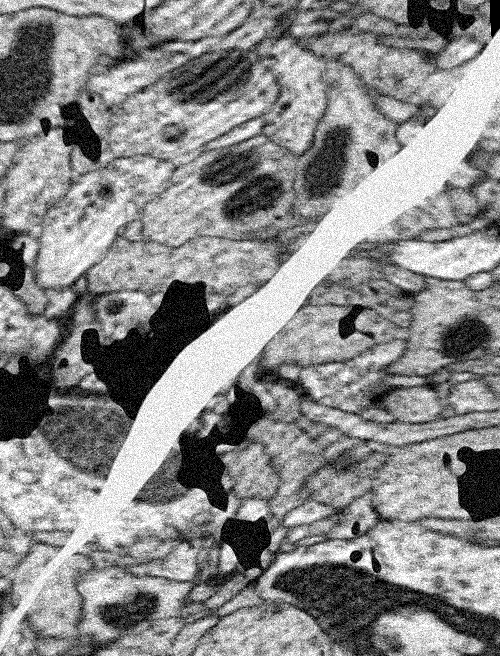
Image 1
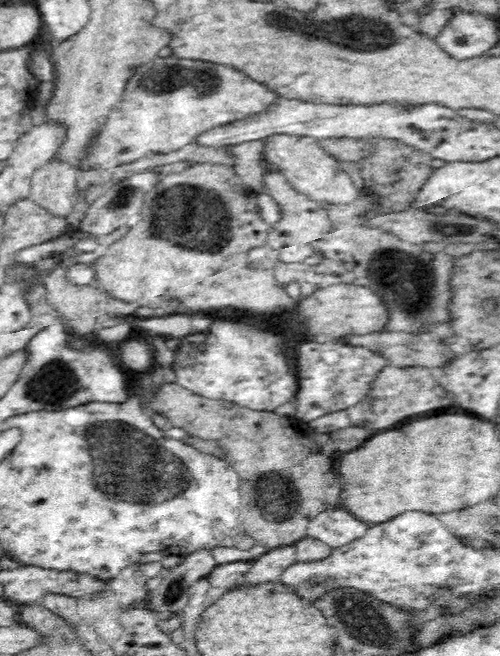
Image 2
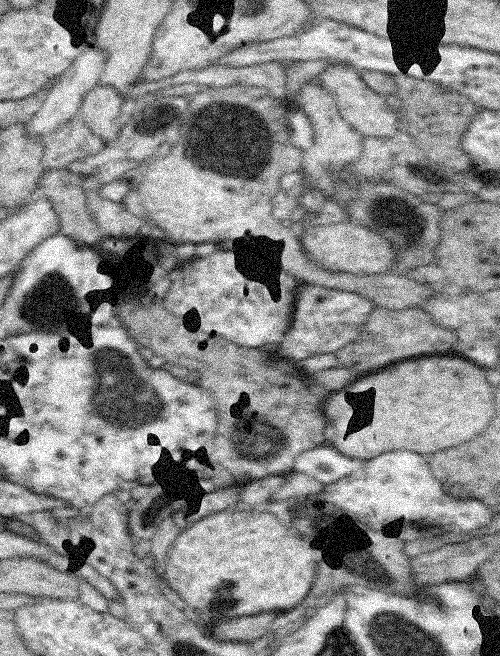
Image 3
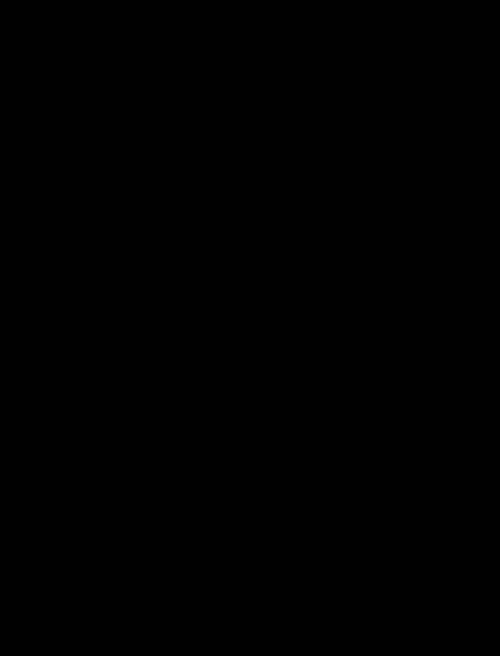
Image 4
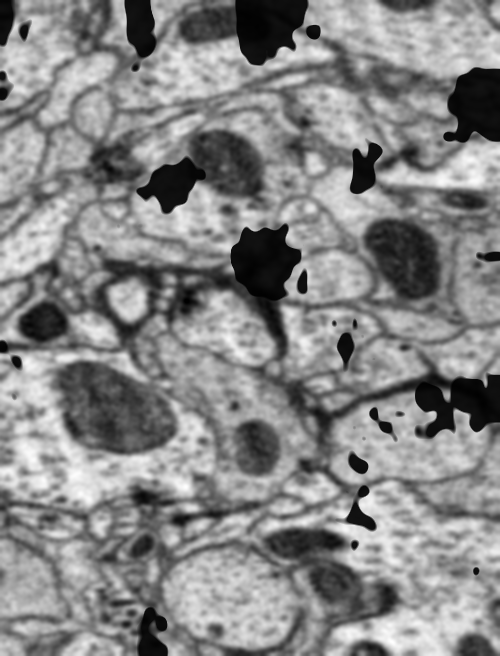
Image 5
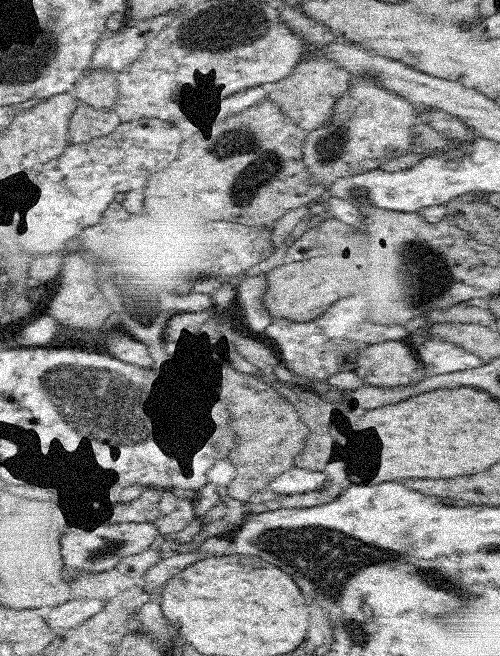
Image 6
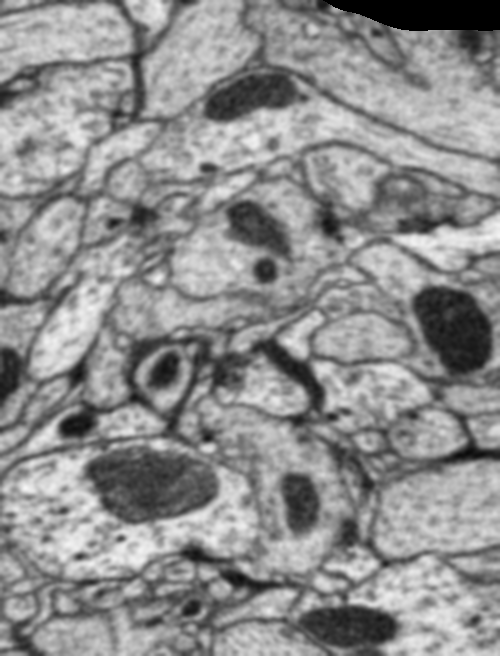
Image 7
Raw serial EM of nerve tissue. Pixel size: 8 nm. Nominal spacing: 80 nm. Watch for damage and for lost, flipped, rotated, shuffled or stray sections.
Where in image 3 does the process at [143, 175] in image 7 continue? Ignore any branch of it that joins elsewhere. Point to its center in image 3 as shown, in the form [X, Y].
[101, 109]

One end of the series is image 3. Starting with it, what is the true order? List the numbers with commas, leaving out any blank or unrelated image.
3, 2, 5, 7, 6, 1

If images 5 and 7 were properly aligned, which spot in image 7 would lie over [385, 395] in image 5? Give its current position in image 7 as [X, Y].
[427, 465]

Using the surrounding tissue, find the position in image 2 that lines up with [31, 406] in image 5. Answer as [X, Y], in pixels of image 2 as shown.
[51, 467]

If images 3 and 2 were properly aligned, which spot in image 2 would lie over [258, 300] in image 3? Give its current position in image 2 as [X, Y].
[263, 363]

